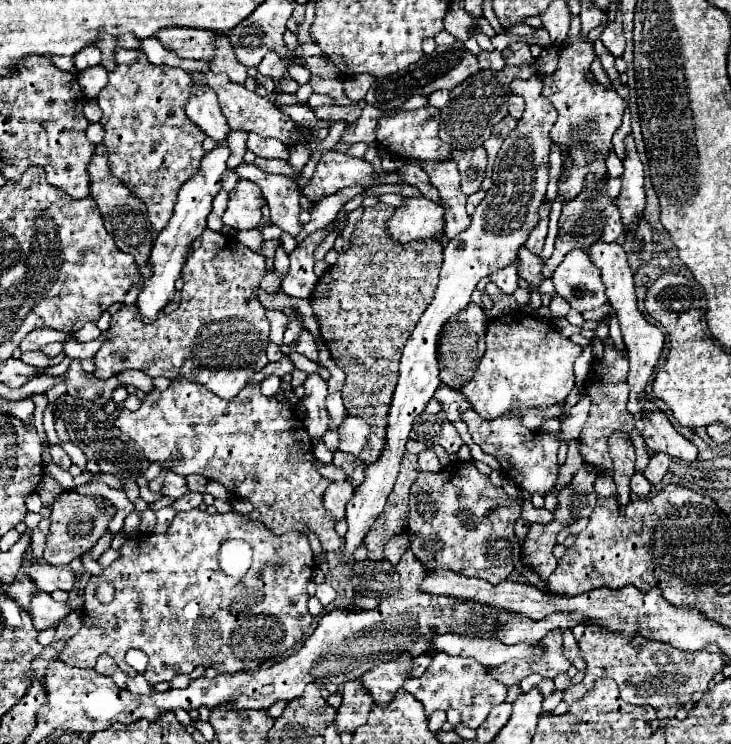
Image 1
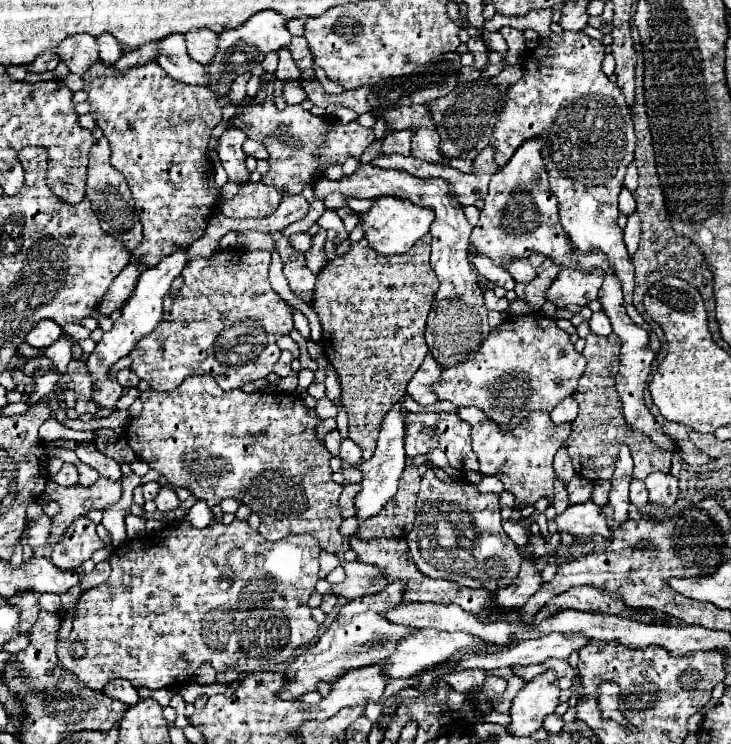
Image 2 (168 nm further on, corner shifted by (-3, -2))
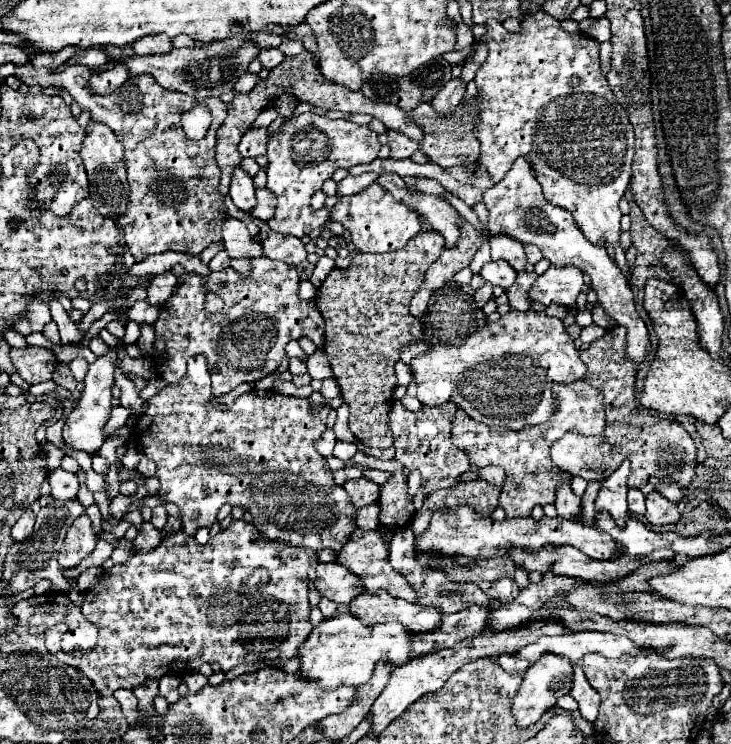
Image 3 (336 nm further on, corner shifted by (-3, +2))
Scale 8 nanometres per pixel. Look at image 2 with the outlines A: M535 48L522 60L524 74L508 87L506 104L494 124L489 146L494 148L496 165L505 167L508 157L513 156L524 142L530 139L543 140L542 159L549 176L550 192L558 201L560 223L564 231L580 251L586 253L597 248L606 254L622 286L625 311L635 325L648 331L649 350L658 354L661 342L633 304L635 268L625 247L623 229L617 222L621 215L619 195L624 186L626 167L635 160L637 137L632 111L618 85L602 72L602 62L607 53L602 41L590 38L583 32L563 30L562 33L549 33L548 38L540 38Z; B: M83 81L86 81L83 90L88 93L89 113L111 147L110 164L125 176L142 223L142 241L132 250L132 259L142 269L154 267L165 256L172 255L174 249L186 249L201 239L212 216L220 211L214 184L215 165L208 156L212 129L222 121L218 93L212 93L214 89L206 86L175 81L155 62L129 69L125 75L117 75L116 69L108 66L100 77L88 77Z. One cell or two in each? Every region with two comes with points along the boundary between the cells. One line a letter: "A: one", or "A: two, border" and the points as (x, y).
A: one
B: one

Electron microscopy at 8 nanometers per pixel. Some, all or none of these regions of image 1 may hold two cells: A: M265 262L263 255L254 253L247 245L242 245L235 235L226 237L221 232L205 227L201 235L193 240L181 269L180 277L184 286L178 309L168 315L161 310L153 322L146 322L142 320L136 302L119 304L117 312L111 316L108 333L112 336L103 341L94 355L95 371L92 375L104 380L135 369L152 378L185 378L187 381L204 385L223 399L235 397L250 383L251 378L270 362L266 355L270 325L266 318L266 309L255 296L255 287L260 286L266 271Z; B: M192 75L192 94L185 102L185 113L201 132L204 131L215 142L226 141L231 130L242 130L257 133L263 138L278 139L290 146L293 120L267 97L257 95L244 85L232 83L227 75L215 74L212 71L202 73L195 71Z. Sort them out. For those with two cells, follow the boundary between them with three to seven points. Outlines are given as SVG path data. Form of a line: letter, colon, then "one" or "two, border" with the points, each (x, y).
A: one
B: two, border (192, 82), (198, 82), (212, 90), (217, 97), (226, 123), (232, 129)

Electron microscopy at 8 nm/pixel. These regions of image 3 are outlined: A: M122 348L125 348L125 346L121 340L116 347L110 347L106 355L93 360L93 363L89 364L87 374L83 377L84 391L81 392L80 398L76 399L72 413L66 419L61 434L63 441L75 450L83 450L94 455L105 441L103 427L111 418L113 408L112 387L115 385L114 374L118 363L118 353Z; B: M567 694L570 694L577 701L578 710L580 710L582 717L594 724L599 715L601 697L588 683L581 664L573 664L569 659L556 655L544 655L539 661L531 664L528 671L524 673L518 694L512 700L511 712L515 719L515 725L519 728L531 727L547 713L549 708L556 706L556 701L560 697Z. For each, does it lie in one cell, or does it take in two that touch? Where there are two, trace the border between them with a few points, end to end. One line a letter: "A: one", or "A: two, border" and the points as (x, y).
A: one
B: two, border (573, 664), (572, 679), (569, 693)

